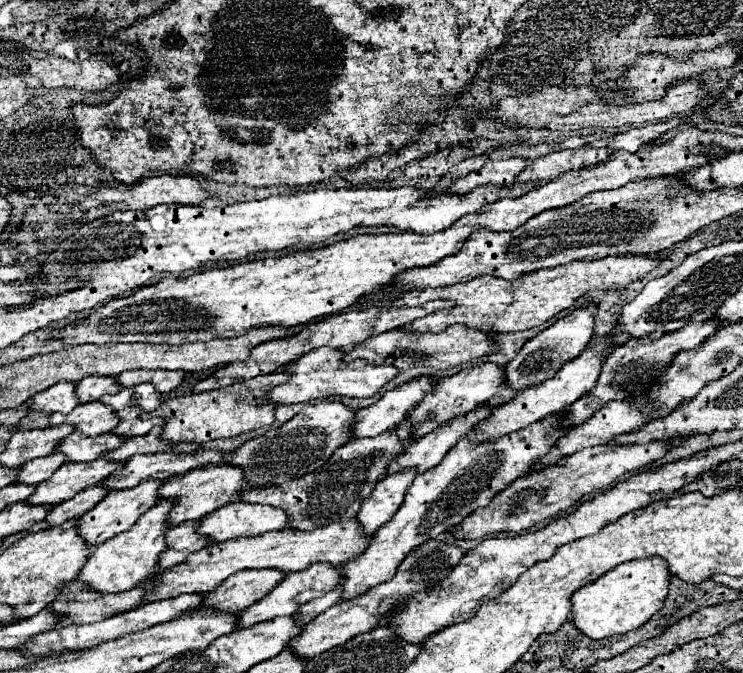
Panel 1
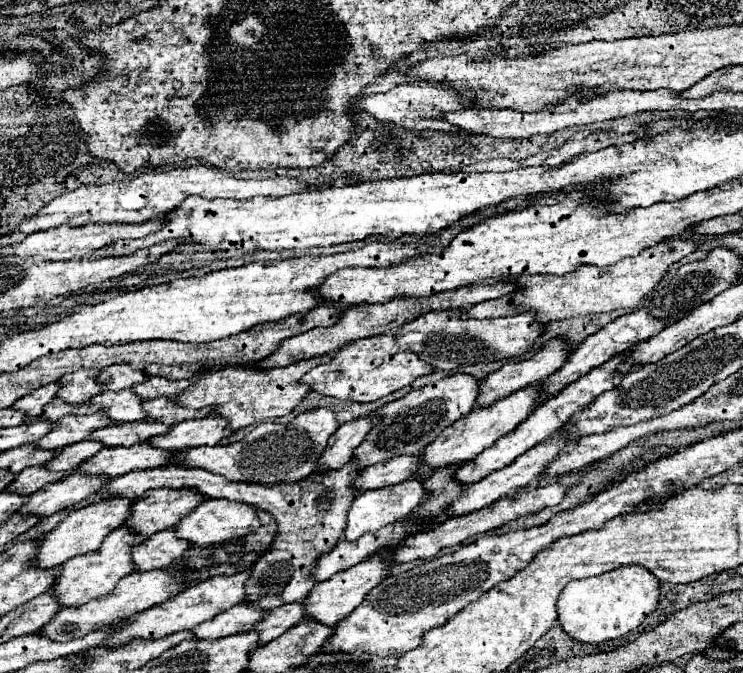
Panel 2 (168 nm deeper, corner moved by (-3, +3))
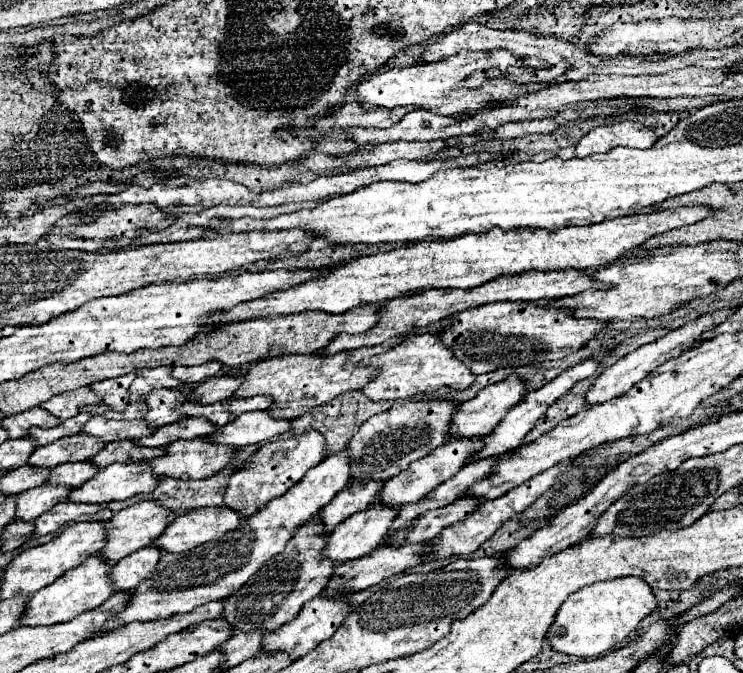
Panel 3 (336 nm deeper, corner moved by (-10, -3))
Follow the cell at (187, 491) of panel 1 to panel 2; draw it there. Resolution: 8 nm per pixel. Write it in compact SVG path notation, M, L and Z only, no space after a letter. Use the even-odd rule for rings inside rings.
M157 488L157 490L147 490L141 498L133 500L133 510L131 510L131 526L137 526L137 530L141 530L141 534L151 536L159 530L165 528L175 528L181 518L185 518L187 514L191 514L201 502L205 502L207 498L193 488Z

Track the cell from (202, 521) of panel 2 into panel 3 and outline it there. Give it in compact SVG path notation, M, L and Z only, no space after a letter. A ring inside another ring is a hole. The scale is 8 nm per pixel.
M226 506L196 508L178 514L174 522L154 540L154 546L164 552L186 552L208 540L216 540L240 524L242 516Z

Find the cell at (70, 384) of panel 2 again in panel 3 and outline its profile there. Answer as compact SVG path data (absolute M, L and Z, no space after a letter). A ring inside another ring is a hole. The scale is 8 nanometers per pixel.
M124 374L118 376L116 380L104 380L100 384L92 384L90 388L96 392L96 396L102 398L104 404L108 404L112 410L116 412L124 412L130 398L128 398L128 388L132 384L132 380L136 378L136 374Z

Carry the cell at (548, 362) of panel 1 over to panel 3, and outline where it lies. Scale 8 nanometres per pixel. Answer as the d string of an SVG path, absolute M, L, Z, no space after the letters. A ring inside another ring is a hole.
M506 378L498 384L486 386L476 398L462 402L450 422L450 438L484 436L516 406L524 396L524 388L516 380Z

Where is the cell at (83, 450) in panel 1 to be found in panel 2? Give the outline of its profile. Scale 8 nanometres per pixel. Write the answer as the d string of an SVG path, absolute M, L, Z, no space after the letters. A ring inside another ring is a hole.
M137 420L137 422L127 422L127 424L111 424L105 428L93 430L87 440L101 442L107 448L113 446L133 446L137 442L145 442L157 434L165 434L169 430L167 426L159 422L149 422L149 420Z

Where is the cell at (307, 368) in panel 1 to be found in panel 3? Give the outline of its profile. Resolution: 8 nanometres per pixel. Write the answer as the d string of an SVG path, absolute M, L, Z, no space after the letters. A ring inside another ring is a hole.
M424 334L424 336L412 336L412 340L406 340L404 344L398 344L396 348L390 348L388 352L374 356L370 364L376 364L380 368L380 376L372 382L368 382L362 392L372 398L374 402L378 400L412 400L418 394L432 394L440 388L452 388L452 390L466 390L474 384L476 374L460 362L454 352L442 344L438 336Z

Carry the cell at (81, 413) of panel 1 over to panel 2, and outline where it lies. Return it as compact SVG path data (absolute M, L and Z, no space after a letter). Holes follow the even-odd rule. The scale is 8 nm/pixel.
M119 390L119 392L101 392L89 400L89 406L97 404L101 414L111 418L113 422L135 422L143 420L145 412L141 408L141 398L133 394L133 390Z

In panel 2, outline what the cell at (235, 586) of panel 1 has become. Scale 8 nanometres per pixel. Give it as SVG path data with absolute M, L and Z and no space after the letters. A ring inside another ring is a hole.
M241 570L231 576L215 576L203 582L197 582L189 588L185 588L177 598L171 598L169 602L163 602L161 606L155 606L153 610L145 610L145 614L135 614L129 618L133 626L125 626L121 634L113 634L109 642L103 642L103 646L123 646L127 640L133 638L163 638L165 634L173 634L177 630L193 630L201 622L213 620L217 614L225 612L227 608L233 608L245 600L245 582L251 578L251 570Z

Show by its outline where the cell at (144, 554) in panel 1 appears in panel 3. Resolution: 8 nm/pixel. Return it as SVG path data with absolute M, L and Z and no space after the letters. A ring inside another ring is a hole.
M98 554L84 560L84 564L76 566L72 572L66 572L64 576L60 576L60 580L42 588L26 602L24 614L20 618L20 626L52 626L52 624L68 622L68 620L80 616L82 612L88 612L92 608L98 608L102 602L108 600L108 596L114 594L112 582L108 578L110 566L112 564L106 562Z

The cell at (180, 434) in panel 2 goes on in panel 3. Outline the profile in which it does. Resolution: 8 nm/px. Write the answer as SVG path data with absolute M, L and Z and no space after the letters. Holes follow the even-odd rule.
M268 410L262 412L248 412L238 416L232 424L226 424L216 432L216 436L208 436L208 440L216 440L228 446L246 446L258 444L272 436L280 436L292 428L290 420L274 418Z

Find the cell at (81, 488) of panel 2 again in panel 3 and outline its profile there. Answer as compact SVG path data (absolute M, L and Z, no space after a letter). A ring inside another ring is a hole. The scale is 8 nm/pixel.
M110 464L102 468L88 484L72 492L70 502L112 502L126 500L136 494L148 494L160 484L162 476L154 474L150 464Z

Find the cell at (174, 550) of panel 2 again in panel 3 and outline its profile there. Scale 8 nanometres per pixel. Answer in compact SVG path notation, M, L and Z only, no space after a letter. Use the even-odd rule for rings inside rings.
M146 546L116 562L112 566L112 572L108 574L114 584L114 592L132 590L140 580L144 580L144 576L148 576L148 572L152 572L162 554L164 552L156 552L156 548Z

